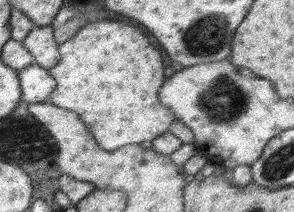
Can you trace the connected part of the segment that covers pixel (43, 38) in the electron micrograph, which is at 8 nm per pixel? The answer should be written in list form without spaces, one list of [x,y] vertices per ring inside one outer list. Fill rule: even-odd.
[[[51,25],[35,27],[22,40],[24,47],[35,57],[35,63],[43,68],[53,68],[60,62],[59,42]]]

